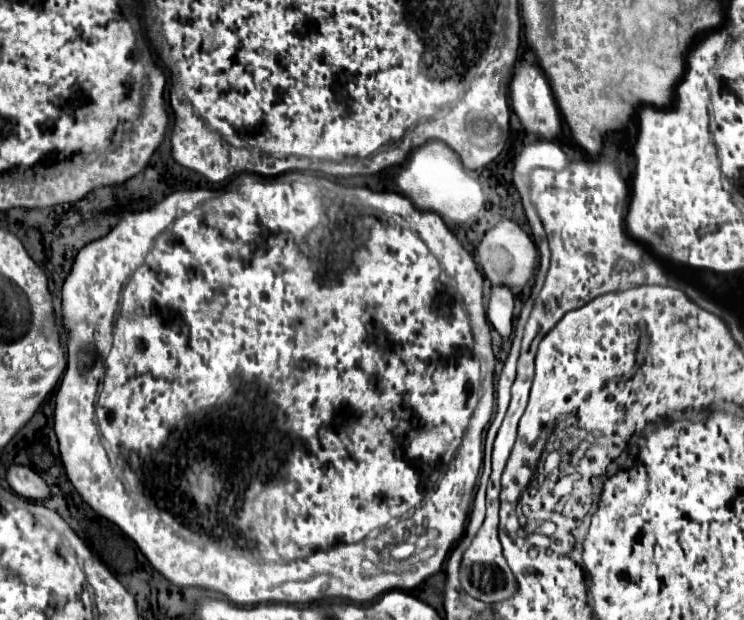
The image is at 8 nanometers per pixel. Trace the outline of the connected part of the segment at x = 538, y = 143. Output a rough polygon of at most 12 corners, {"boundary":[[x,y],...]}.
{"boundary":[[533,140],[517,156],[513,184],[529,188],[533,168],[563,170],[567,156],[555,142]]}

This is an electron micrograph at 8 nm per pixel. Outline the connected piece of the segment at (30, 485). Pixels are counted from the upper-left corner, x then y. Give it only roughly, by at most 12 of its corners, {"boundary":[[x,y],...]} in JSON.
{"boundary":[[27,466],[9,468],[7,482],[19,496],[51,498],[47,482]]}

